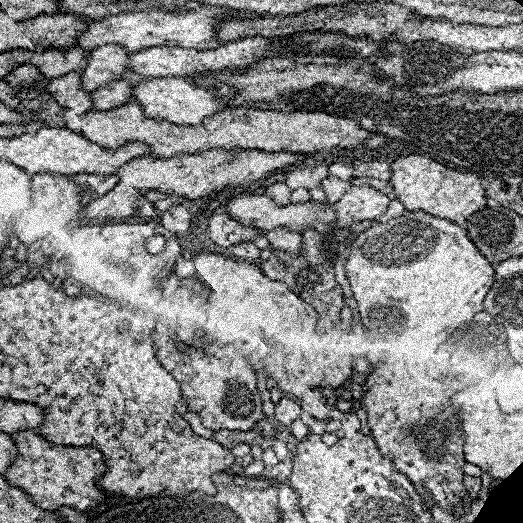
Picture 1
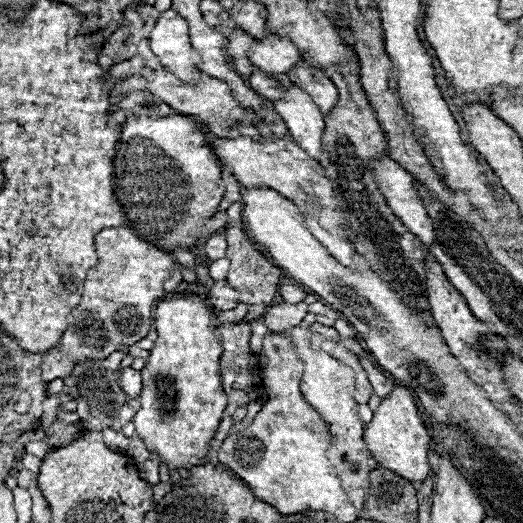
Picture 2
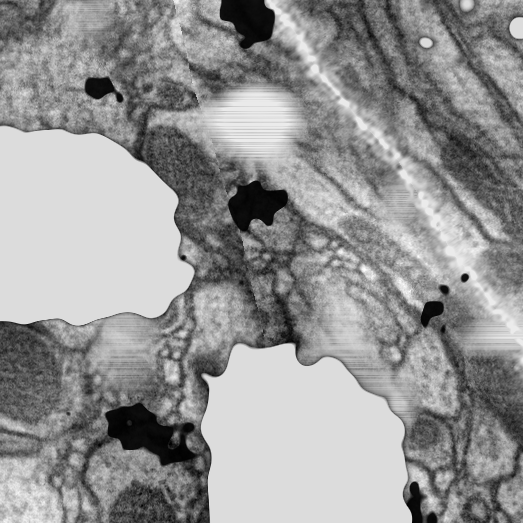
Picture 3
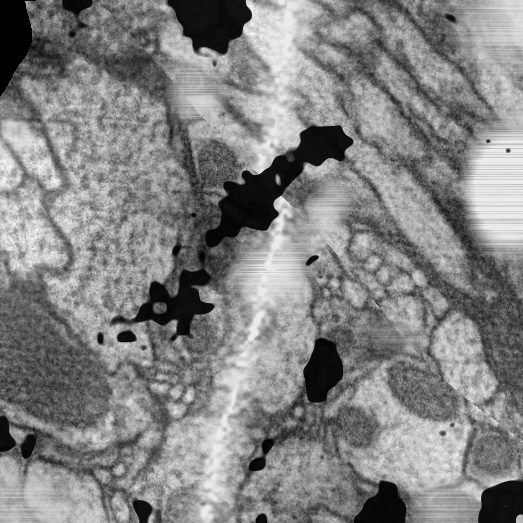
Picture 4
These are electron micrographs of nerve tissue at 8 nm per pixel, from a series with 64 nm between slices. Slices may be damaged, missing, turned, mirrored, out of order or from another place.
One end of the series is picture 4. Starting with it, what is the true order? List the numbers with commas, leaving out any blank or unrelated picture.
4, 1, 3, 2

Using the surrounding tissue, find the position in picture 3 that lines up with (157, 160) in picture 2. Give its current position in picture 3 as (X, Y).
(183, 148)

